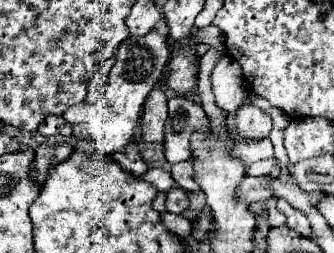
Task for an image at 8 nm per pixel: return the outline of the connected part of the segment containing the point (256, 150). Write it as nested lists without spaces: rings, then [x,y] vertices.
[[[244,140],[237,141],[236,145],[230,150],[231,156],[242,160],[244,164],[252,164],[256,160],[264,160],[264,158],[274,158],[274,148],[272,142],[246,142]]]

